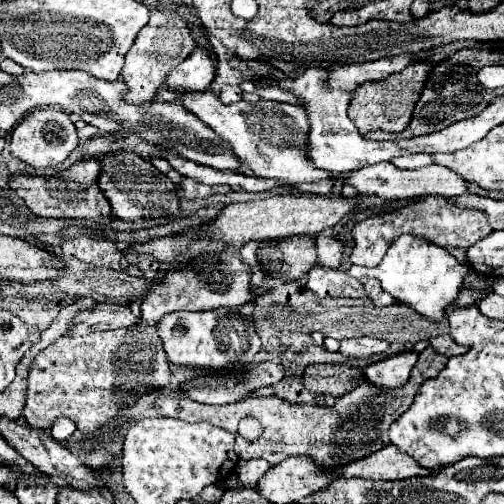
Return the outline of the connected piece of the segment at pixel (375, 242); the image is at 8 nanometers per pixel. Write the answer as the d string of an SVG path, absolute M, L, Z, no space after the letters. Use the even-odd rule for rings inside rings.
M427 195L421 199L415 199L407 203L401 209L395 209L391 213L369 217L355 225L355 247L351 253L351 259L355 265L379 265L385 257L389 245L403 233L411 233L417 237L423 237L427 241L435 241L443 249L447 249L459 263L467 263L467 249L475 245L479 239L487 237L491 233L491 225L487 221L487 213L481 209L471 207L459 207L451 199L443 195Z

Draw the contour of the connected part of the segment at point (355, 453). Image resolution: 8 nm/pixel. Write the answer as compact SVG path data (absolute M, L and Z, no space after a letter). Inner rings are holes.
M431 347L421 351L417 365L411 371L411 377L407 385L401 389L391 389L391 391L381 391L375 389L371 383L361 383L355 389L351 389L345 397L337 397L333 407L317 407L317 405L297 405L289 403L279 397L251 397L233 405L223 405L223 407L211 407L211 405L199 405L191 399L173 399L173 397L157 397L155 409L165 415L165 417L177 417L181 421L209 421L217 425L219 421L239 421L245 415L253 415L255 419L261 421L263 425L263 435L257 441L248 441L238 435L235 441L235 452L241 459L265 459L269 461L271 467L281 463L283 459L291 455L307 455L311 457L317 465L319 471L335 471L341 465L349 465L351 461L359 461L385 445L389 445L389 427L393 421L405 413L411 403L415 393L419 391L421 383L425 379L437 377L441 369L445 369L447 357L435 353Z

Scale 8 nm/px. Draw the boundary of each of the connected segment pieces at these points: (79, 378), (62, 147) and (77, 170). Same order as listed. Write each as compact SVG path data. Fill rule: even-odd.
M133 325L129 329L89 333L85 337L63 335L35 357L27 377L27 401L21 417L31 427L51 429L55 417L65 415L71 421L75 421L77 429L95 431L103 423L115 419L127 405L133 405L141 395L149 393L155 387L165 387L169 385L169 381L171 369L161 339L155 331L155 325Z
M47 107L47 109L33 109L11 133L11 153L37 167L37 169L47 169L47 167L59 167L69 153L79 145L77 129L69 115L65 111Z
M79 161L69 169L57 171L53 175L29 175L29 173L15 173L9 179L9 187L25 201L25 205L39 217L47 219L91 219L95 223L111 223L111 205L97 187L101 163Z

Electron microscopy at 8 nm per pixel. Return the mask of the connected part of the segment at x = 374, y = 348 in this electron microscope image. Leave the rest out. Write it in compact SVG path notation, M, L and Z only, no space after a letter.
M355 337L355 339L343 339L339 353L349 357L349 359L381 359L385 357L389 343L383 339L375 339L375 337Z

